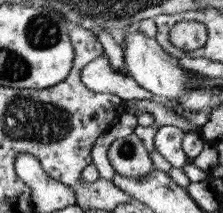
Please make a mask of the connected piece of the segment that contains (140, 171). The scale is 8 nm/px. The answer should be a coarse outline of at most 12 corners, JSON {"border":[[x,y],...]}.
{"border":[[133,133],[111,142],[114,173],[141,179],[154,168]]}

